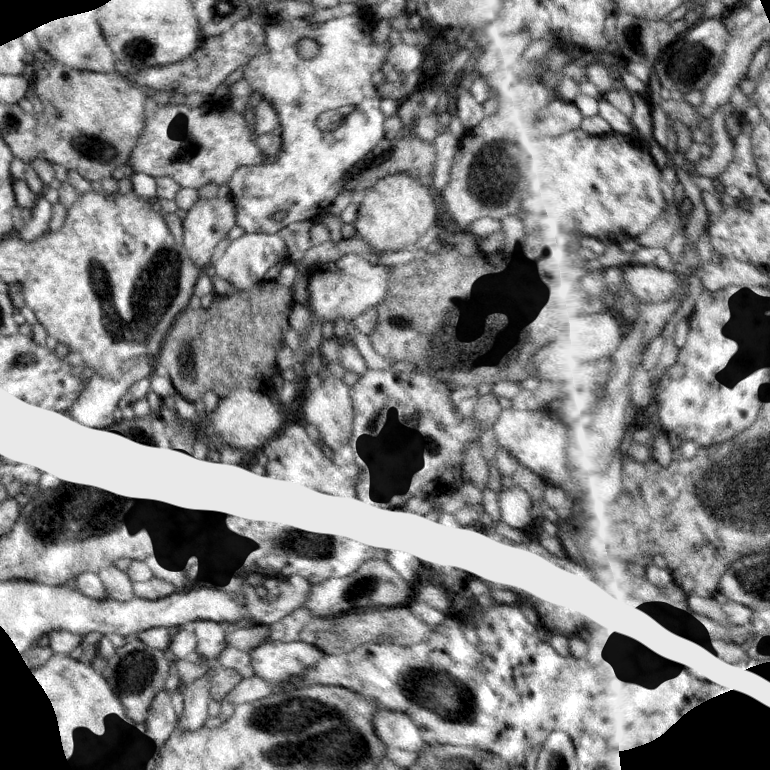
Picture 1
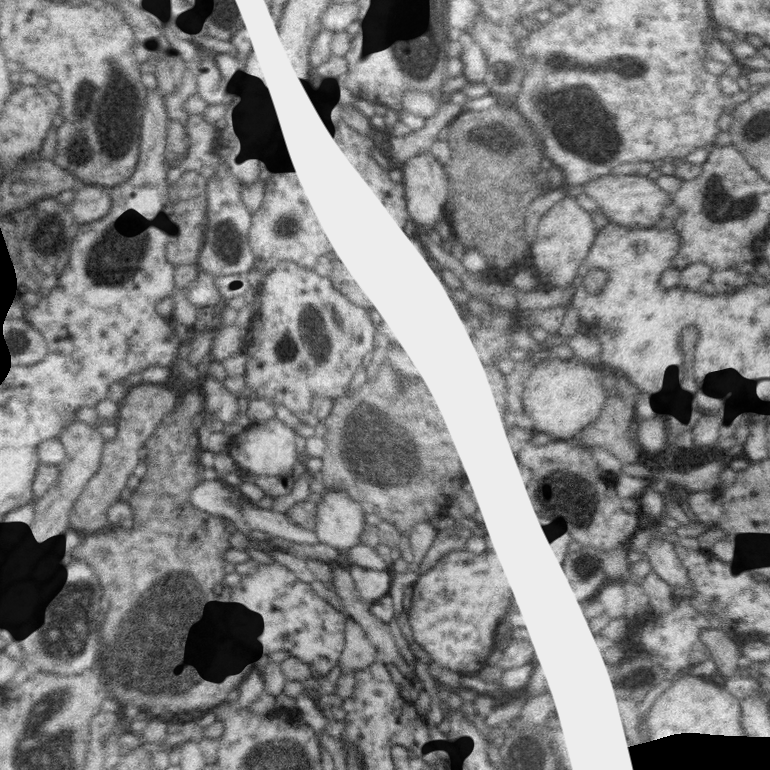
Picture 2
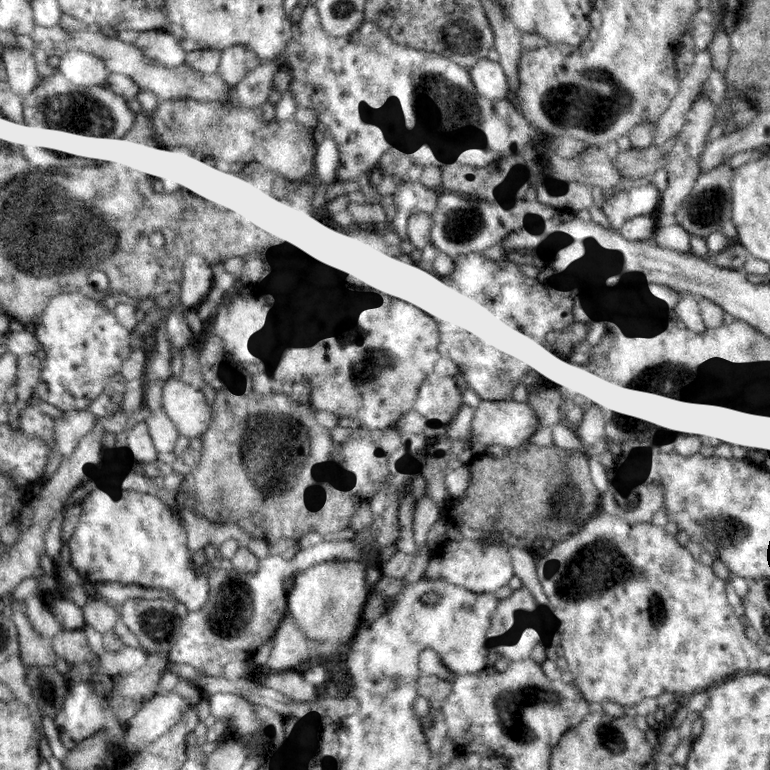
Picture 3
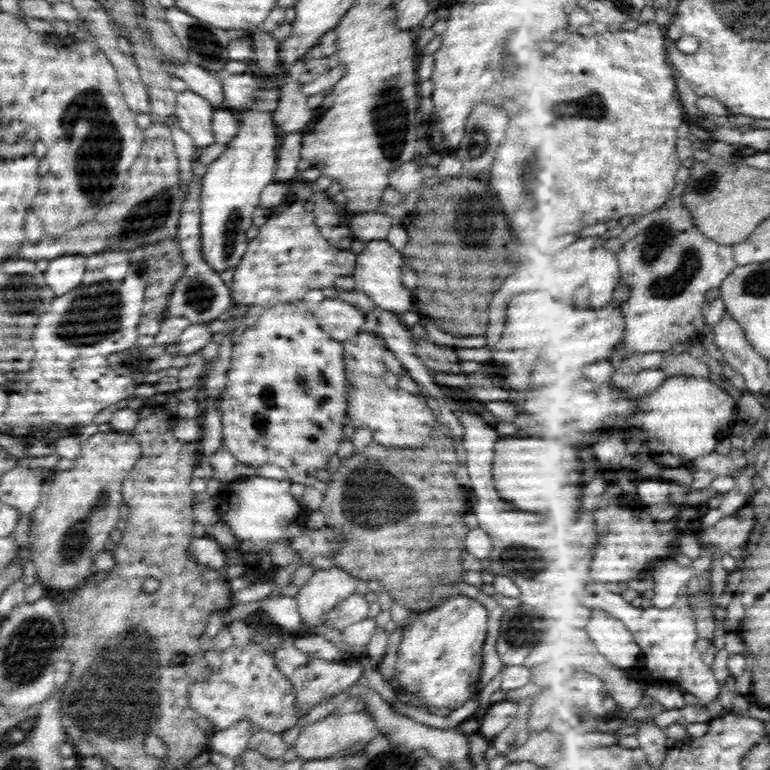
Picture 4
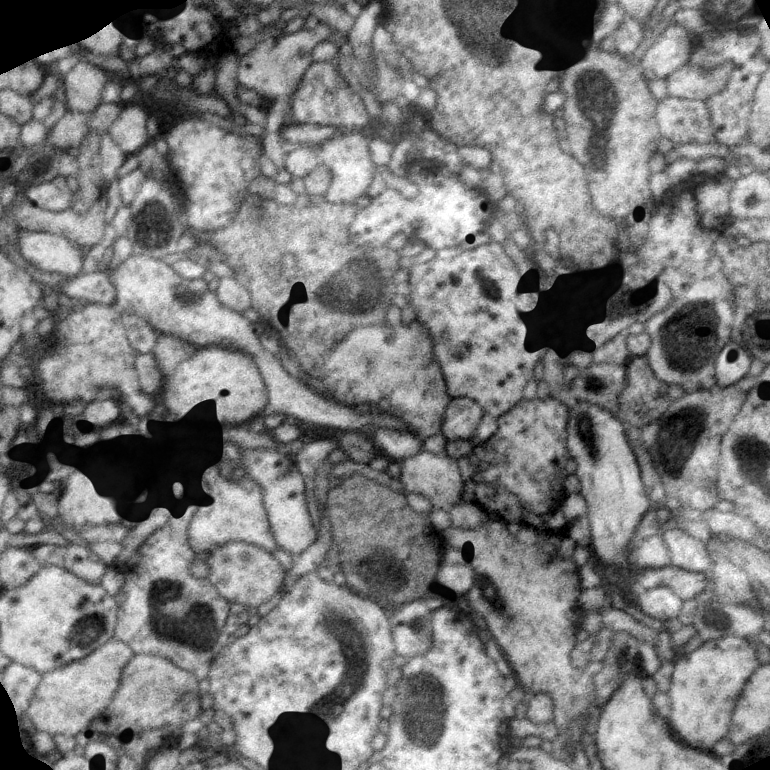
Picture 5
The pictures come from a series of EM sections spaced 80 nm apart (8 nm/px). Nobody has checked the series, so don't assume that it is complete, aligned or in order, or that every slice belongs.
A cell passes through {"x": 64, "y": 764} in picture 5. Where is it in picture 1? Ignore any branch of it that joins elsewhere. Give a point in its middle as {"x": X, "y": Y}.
{"x": 7, "y": 55}

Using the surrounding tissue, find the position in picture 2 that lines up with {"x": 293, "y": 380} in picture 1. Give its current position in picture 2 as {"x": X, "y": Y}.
{"x": 439, "y": 243}

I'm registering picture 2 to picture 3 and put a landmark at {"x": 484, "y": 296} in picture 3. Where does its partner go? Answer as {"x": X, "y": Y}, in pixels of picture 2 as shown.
{"x": 288, "y": 228}

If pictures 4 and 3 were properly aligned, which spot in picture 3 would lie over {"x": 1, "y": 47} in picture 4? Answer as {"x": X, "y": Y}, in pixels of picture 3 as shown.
{"x": 657, "y": 1}

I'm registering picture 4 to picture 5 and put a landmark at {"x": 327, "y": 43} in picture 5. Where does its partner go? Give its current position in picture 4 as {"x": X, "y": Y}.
{"x": 277, "y": 736}

